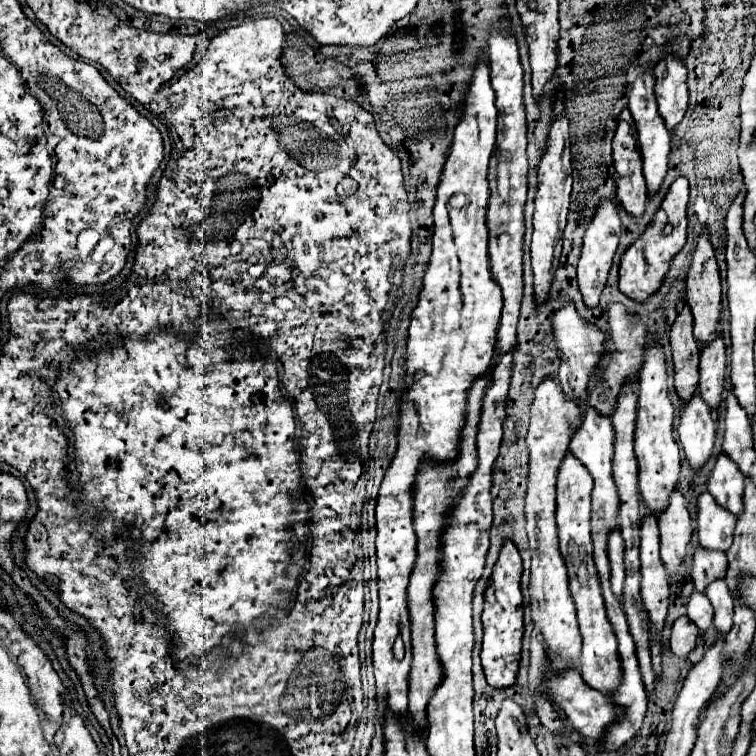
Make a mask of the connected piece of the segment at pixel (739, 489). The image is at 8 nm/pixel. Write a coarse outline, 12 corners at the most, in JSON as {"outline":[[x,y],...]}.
{"outline":[[720,454],[706,488],[732,514],[742,510],[744,474]]}

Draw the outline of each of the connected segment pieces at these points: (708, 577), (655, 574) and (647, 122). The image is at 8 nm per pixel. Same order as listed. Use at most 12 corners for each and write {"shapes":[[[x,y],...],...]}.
{"shapes":[[[698,546],[692,556],[692,582],[704,590],[724,578],[724,552]],[[656,516],[640,524],[642,602],[662,630],[670,582],[660,560]],[[652,72],[630,90],[644,178],[654,194],[668,170],[670,132],[656,112]]]}

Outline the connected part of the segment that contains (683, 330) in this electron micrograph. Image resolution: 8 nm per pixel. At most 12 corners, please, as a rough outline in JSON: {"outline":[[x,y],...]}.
{"outline":[[684,304],[670,328],[674,386],[688,400],[698,386],[700,344]]}

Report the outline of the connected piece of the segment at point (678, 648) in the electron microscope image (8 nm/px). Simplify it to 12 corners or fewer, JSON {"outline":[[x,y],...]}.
{"outline":[[688,616],[672,624],[670,648],[686,656],[698,644],[698,628]]}

